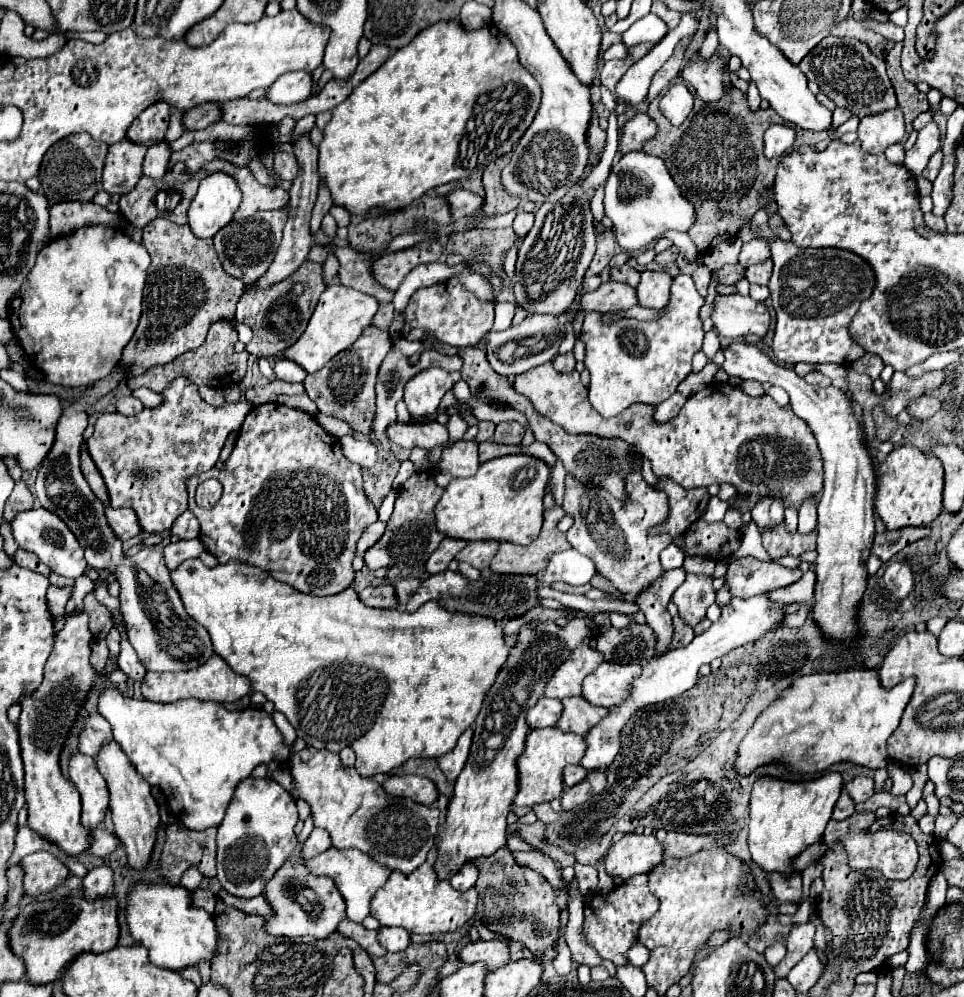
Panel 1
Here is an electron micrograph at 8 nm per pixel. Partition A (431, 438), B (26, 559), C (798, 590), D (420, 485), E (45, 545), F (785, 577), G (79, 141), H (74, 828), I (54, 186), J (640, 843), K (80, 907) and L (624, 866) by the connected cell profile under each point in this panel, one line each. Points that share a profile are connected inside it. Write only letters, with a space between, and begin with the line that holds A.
A
B
C
D
E
F
G I
H
J L
K

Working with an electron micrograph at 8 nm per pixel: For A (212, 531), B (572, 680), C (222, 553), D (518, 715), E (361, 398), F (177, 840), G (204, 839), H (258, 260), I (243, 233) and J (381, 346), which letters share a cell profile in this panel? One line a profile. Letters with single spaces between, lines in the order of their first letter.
A C
B
D
E J
F G
H I

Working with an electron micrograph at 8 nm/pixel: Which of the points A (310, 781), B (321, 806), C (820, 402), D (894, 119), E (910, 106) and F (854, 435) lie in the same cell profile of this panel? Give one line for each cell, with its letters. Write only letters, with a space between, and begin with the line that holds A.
A B
C F
D
E

